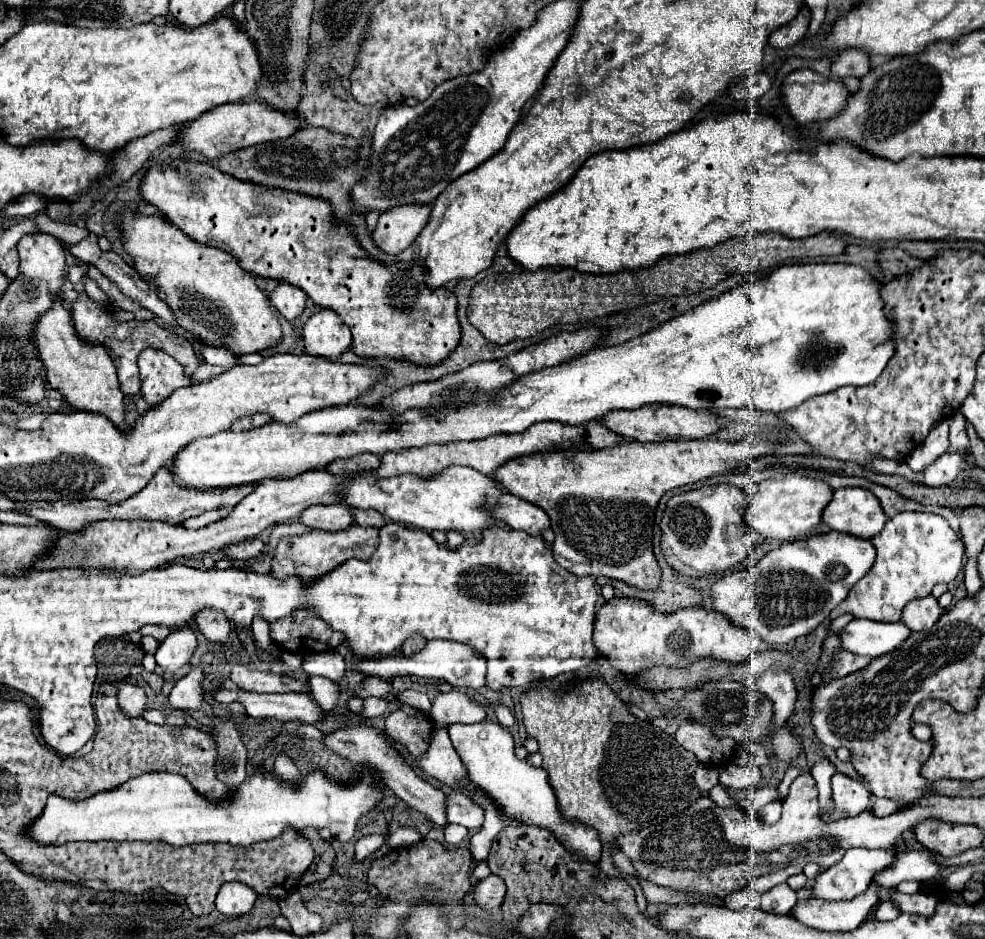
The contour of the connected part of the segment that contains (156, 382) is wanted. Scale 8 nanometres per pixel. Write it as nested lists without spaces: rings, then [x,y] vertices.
[[[146,348],[138,356],[138,368],[142,380],[142,396],[150,406],[158,406],[168,394],[172,394],[172,390],[194,384],[194,380],[184,374],[180,362],[154,348]]]

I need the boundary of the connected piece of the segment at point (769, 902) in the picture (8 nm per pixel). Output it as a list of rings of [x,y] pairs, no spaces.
[[[778,884],[762,894],[760,910],[774,912],[774,914],[790,914],[790,910],[796,902],[798,902],[796,892],[792,888],[788,888],[786,884]]]

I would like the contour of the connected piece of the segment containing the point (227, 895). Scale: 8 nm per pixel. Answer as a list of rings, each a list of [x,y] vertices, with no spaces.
[[[228,882],[220,888],[216,896],[216,910],[228,916],[244,916],[250,912],[256,894],[240,882]]]

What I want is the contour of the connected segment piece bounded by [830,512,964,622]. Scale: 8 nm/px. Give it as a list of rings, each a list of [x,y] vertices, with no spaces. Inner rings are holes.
[[[900,512],[892,520],[884,524],[884,528],[872,538],[872,544],[878,548],[878,558],[872,566],[872,570],[856,582],[856,586],[850,590],[846,600],[842,600],[830,614],[832,618],[838,618],[842,614],[852,614],[854,618],[868,618],[876,622],[900,622],[902,608],[918,598],[924,598],[932,594],[932,588],[938,582],[952,582],[956,574],[962,568],[962,556],[964,556],[964,544],[960,536],[948,526],[948,522],[936,514],[930,512]]]

